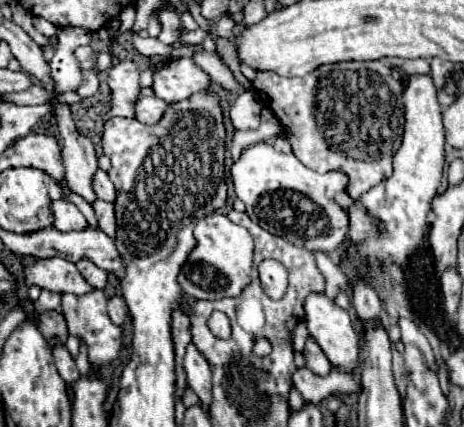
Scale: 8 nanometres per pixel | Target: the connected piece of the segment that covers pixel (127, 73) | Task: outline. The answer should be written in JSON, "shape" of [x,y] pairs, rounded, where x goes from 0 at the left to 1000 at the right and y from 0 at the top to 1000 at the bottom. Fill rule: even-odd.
{"shape":[[[256,143],[252,152],[244,152],[235,162],[235,180],[231,194],[239,204],[239,222],[244,222],[244,246],[235,255],[235,265],[226,269],[235,274],[291,274],[287,265],[287,246],[300,227],[300,157],[287,143]]]}

